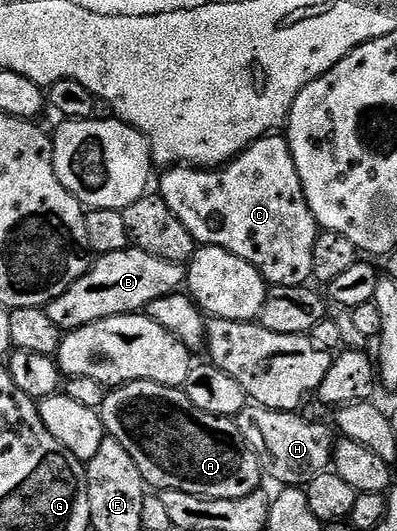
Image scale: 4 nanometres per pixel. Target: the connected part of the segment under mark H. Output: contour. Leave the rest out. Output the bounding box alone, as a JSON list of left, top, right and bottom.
[236,403,336,486]

